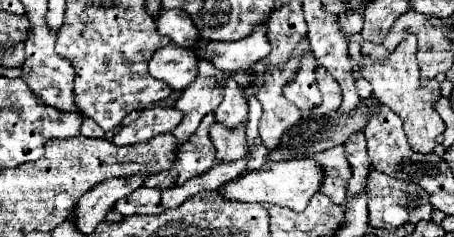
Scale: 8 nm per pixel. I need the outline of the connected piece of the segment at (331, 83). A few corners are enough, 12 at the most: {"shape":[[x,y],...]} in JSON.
{"shape":[[316,66],[316,82],[322,104],[314,112],[328,114],[338,110],[342,90],[338,82]]}

